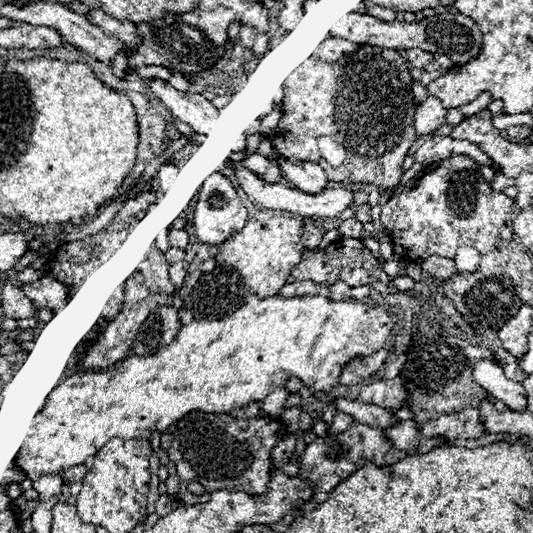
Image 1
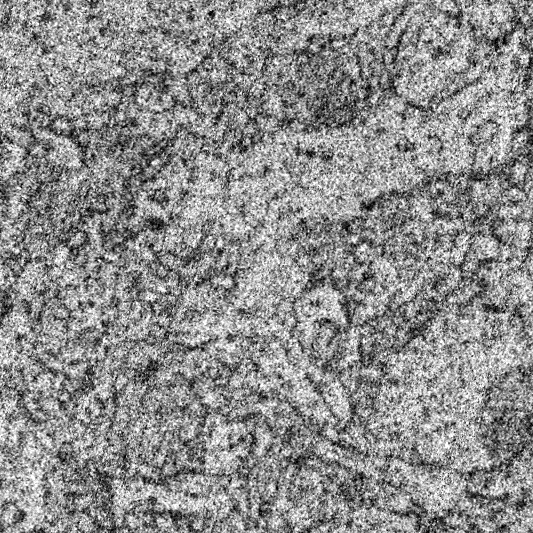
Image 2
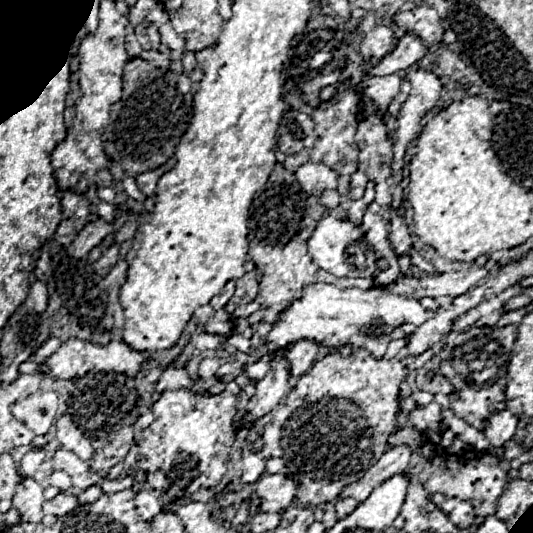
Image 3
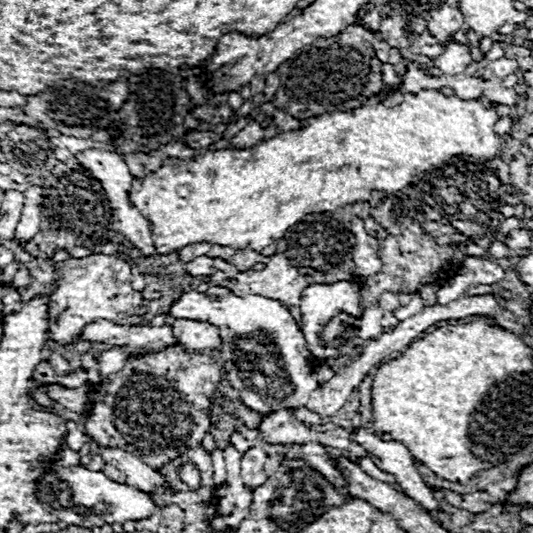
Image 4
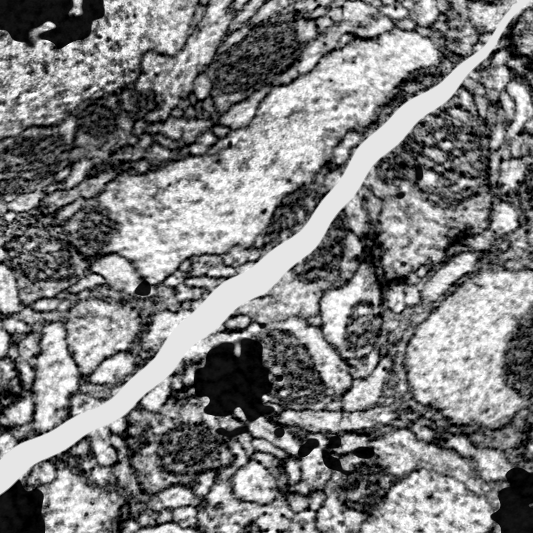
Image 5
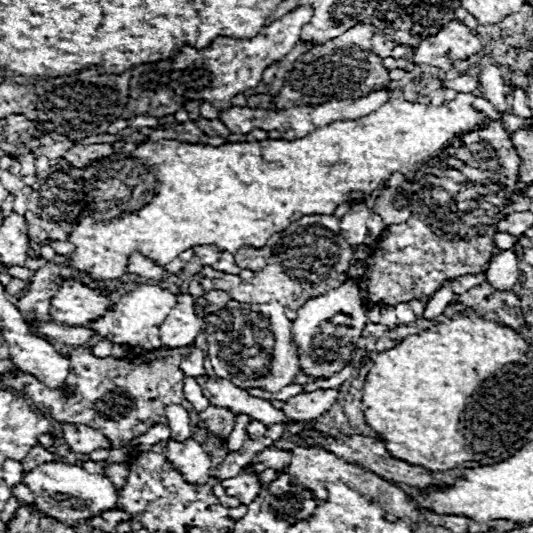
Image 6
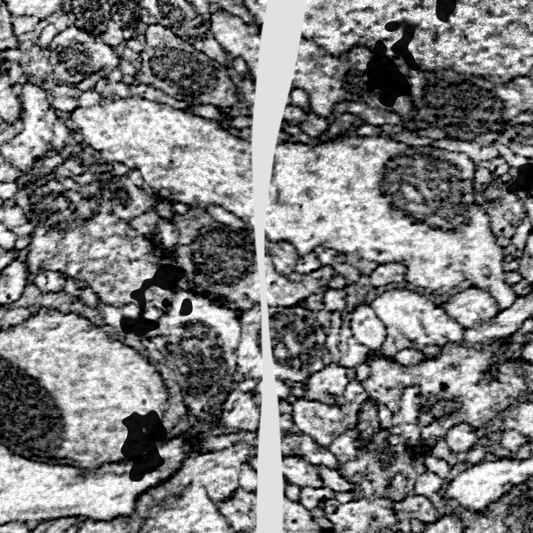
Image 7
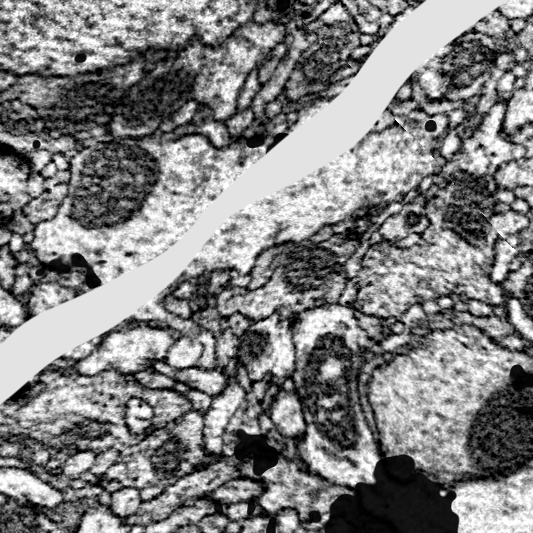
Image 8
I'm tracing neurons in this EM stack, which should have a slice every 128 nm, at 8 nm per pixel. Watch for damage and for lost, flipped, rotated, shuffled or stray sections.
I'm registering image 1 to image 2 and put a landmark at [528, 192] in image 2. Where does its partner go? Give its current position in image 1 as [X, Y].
[6, 347]

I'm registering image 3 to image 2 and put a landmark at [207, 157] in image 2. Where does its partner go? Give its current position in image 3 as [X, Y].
[143, 253]

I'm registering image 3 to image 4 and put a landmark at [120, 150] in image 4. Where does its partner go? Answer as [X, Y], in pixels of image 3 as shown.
[79, 327]

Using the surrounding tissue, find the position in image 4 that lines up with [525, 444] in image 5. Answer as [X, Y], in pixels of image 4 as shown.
[468, 502]

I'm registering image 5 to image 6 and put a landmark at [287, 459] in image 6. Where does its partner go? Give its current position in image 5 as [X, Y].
[344, 451]

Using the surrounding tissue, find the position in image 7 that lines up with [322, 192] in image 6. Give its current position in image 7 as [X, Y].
[200, 191]

